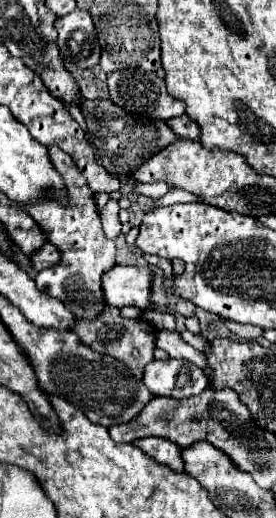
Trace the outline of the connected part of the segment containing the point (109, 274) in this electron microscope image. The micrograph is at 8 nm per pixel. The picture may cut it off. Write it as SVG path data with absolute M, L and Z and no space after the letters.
M112 267L104 273L102 293L106 305L126 307L134 305L146 309L150 305L152 271L148 267Z

